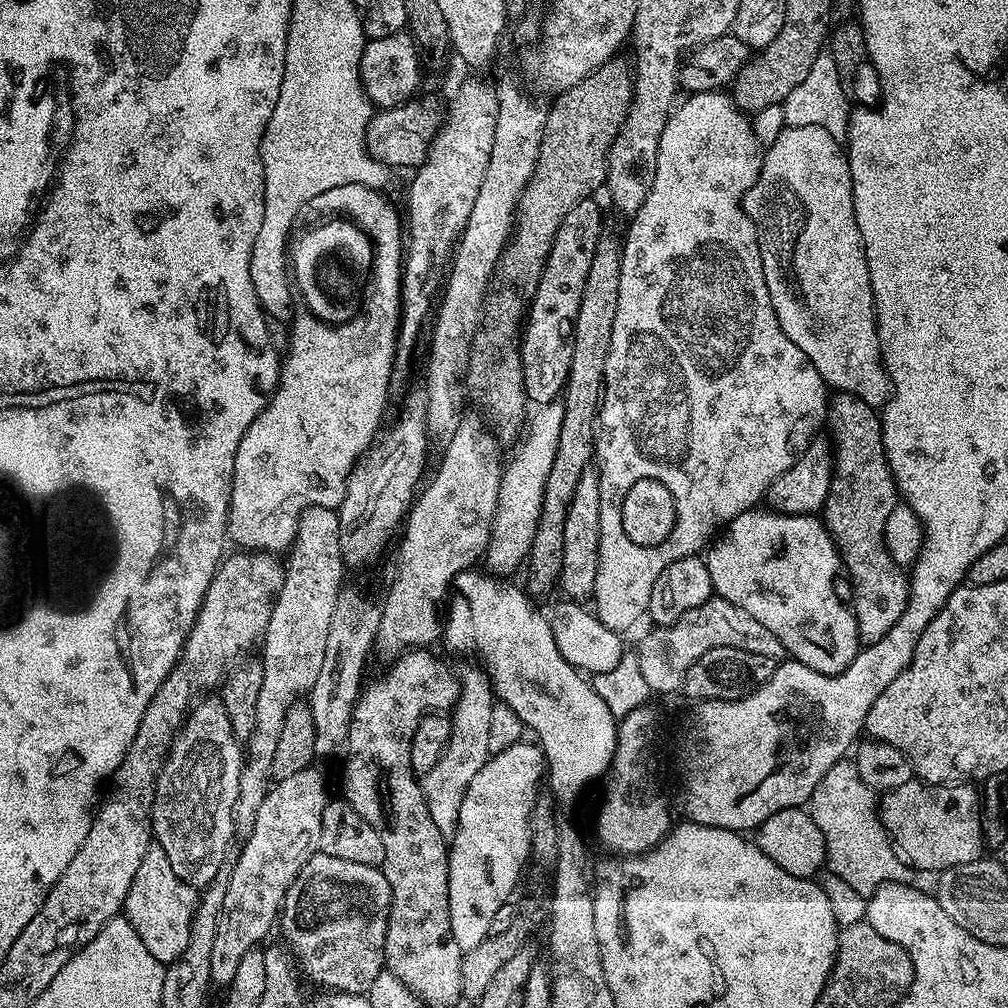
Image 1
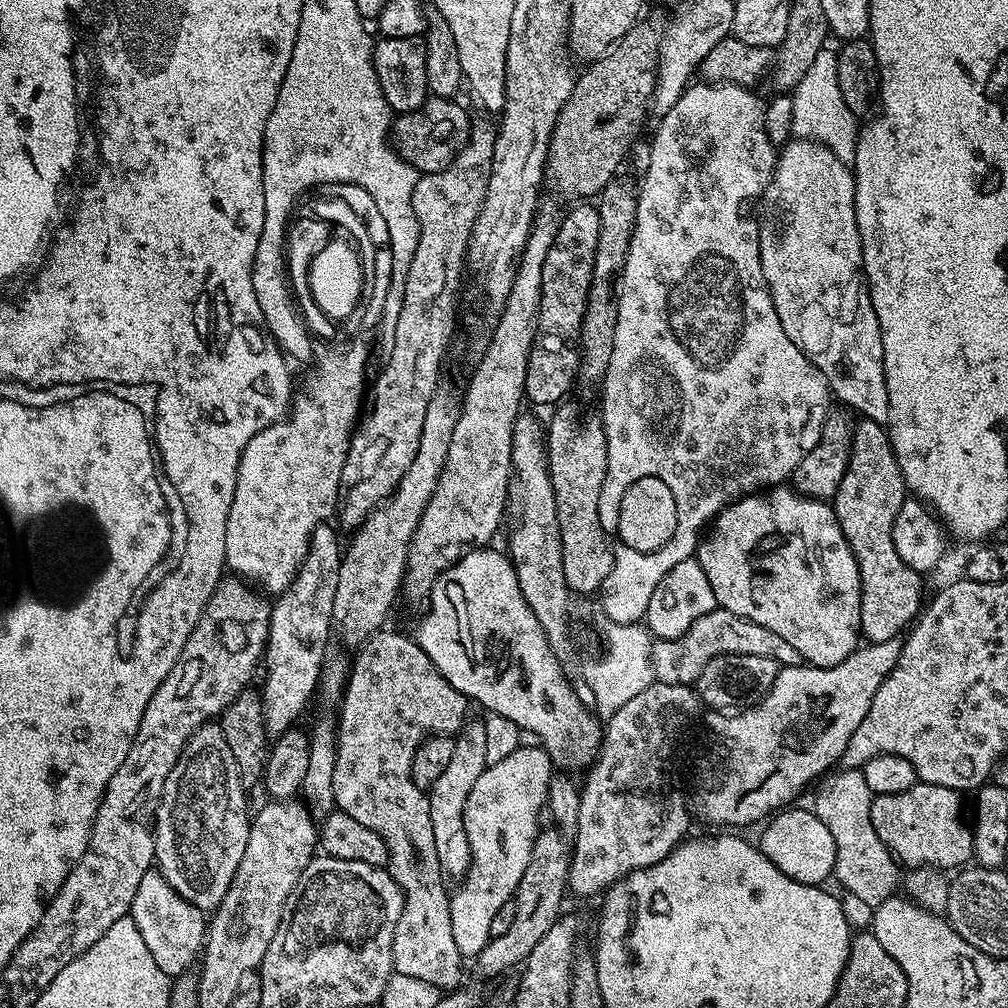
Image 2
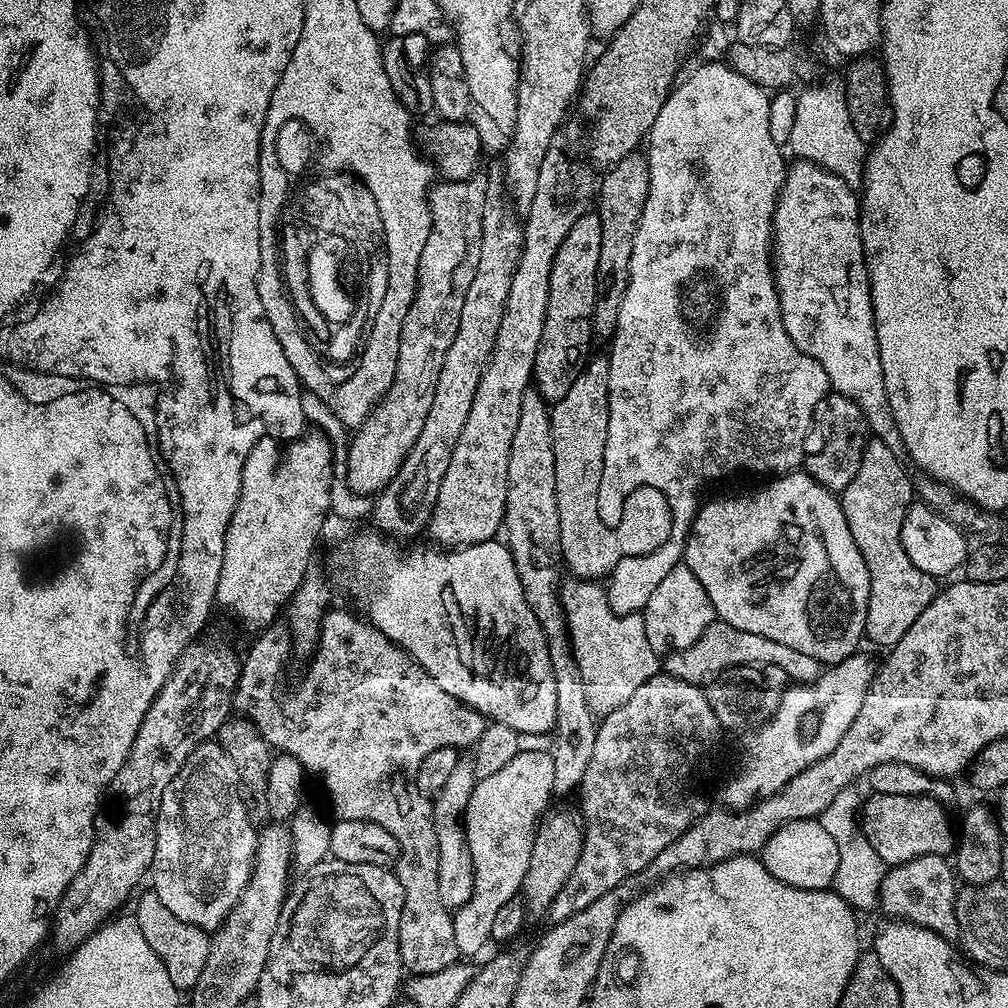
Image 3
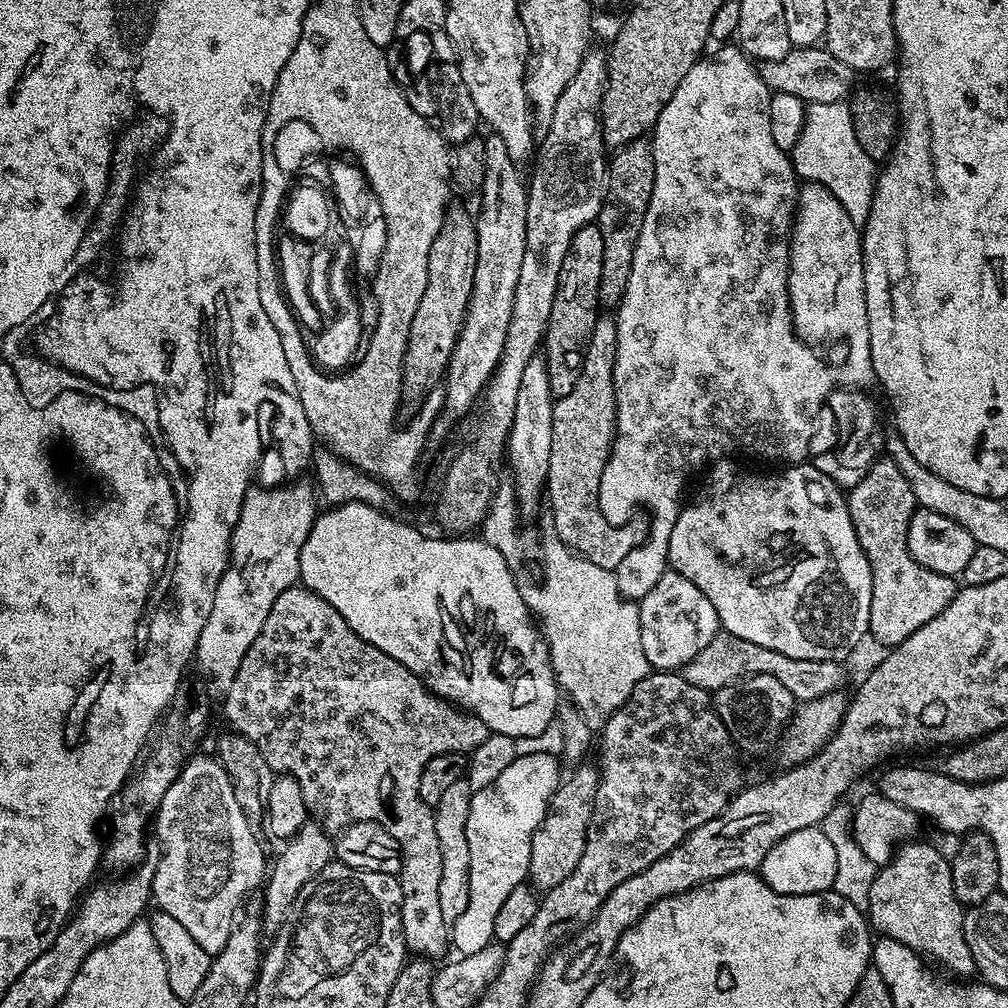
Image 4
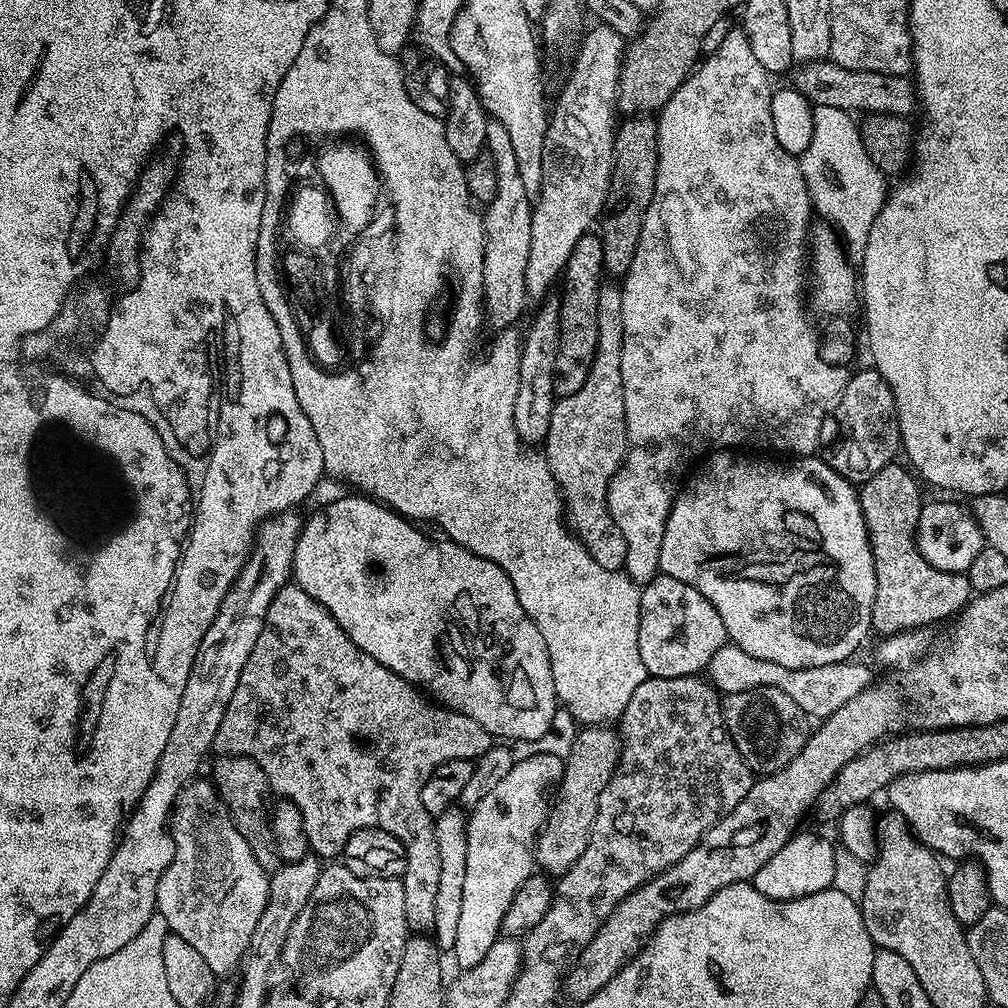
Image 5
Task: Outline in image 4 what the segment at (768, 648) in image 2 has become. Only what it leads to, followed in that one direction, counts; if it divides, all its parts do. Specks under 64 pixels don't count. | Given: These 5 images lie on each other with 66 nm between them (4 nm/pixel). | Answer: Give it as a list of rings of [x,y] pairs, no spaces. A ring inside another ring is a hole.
[[[719,631],[716,637],[702,650],[702,654],[695,656],[685,668],[682,675],[686,682],[705,690],[715,690],[733,684],[735,680],[744,680],[748,676],[770,674],[790,690],[790,694],[797,702],[822,698],[826,694],[837,691],[844,680],[845,665],[839,660],[799,660],[788,658],[778,650],[768,650],[766,646],[758,646],[755,642],[746,642],[746,638],[738,638],[726,631]]]

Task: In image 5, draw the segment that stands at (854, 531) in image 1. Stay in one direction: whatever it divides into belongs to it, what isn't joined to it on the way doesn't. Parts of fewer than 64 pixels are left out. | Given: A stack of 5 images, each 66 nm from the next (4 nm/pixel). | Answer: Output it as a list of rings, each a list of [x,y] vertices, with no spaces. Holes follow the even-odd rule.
[[[887,464],[878,470],[878,474],[874,474],[874,478],[858,488],[876,579],[871,631],[880,632],[881,637],[911,632],[913,628],[928,628],[939,620],[951,621],[964,611],[974,595],[965,573],[938,570],[922,558],[916,541],[916,527],[922,507],[921,485],[917,477],[901,464]]]

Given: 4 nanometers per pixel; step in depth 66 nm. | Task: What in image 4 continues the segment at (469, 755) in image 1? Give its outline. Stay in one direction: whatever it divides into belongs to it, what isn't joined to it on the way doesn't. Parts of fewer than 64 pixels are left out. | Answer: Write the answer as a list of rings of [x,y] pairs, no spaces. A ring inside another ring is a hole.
[[[467,779],[459,780],[442,794],[442,798],[434,806],[434,830],[437,831],[439,849],[442,852],[438,907],[442,909],[442,918],[449,925],[466,911],[466,902],[470,902],[470,846],[466,842],[466,818],[470,818],[473,791]]]

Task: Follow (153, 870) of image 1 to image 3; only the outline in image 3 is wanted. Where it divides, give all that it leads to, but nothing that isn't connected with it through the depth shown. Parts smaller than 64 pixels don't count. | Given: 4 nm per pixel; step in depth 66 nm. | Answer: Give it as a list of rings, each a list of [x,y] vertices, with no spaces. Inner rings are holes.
[[[148,890],[136,904],[134,915],[138,926],[142,926],[142,938],[150,942],[150,950],[158,954],[158,958],[166,966],[166,974],[170,974],[170,982],[182,994],[187,993],[198,982],[203,968],[206,967],[206,954],[210,943],[209,933],[190,922],[178,918],[156,897],[156,893]]]

